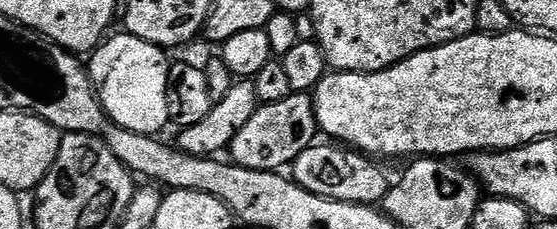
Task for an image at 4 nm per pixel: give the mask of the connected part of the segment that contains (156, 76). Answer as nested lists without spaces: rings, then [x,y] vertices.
[[[124,31],[118,33],[118,37],[102,40],[88,58],[87,68],[93,90],[113,124],[136,133],[160,134],[160,129],[170,124],[167,111],[170,54],[160,45],[147,43]]]

